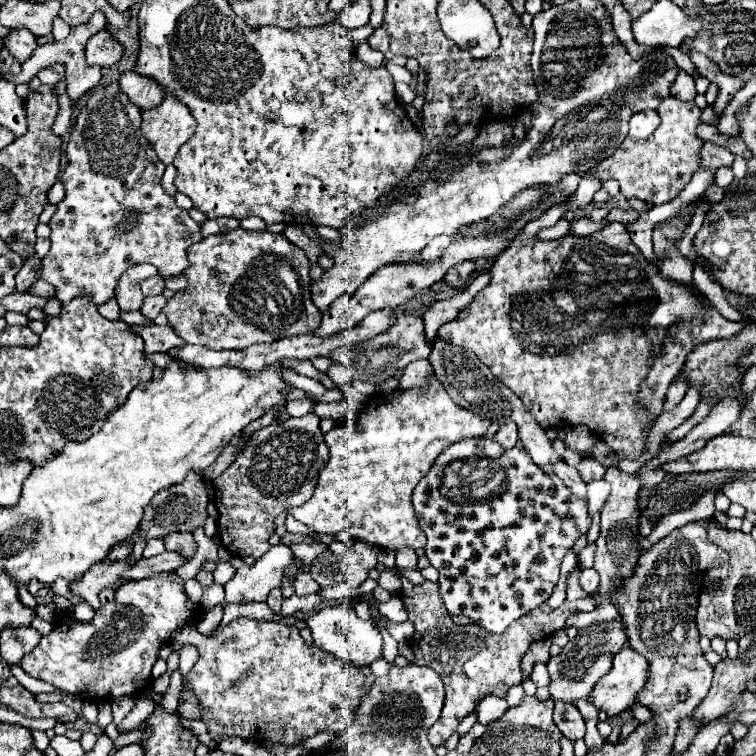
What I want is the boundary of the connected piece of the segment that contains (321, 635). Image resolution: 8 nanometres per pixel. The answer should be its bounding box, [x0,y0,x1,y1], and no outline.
[306,602,382,666]

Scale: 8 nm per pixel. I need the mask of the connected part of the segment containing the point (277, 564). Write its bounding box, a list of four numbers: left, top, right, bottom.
[224,546,296,604]

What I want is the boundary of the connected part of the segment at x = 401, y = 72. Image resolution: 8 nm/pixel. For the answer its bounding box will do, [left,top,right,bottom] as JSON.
[388,66,413,85]

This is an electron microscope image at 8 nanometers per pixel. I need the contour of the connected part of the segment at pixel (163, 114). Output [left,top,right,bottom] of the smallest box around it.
[142,96,196,164]

